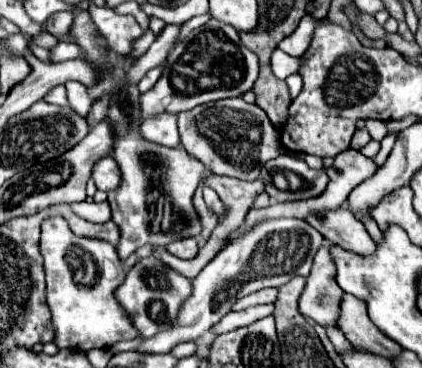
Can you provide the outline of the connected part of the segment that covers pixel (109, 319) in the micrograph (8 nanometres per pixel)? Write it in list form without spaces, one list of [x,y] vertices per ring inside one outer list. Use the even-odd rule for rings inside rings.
[[[55,216],[43,222],[39,250],[45,260],[47,304],[55,330],[53,344],[57,344],[57,348],[77,348],[87,352],[137,336],[131,320],[113,298],[115,288],[125,278],[115,246],[105,240],[77,236],[63,218]]]

